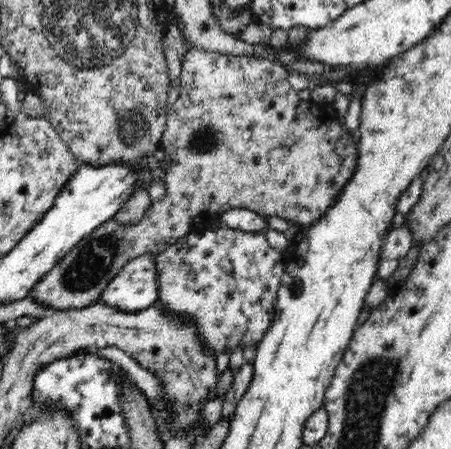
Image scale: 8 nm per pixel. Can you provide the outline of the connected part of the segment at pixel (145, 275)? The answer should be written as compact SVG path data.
M145 252L134 257L104 288L101 300L124 311L139 311L154 304L160 296L158 253Z

